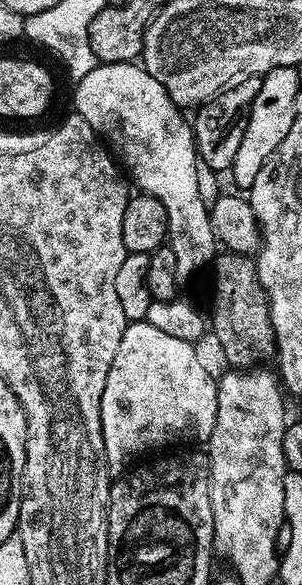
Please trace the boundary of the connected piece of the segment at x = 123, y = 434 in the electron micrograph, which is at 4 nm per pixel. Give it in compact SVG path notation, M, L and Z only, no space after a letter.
M146 321L128 322L109 377L105 377L105 393L101 393L101 433L108 475L124 474L134 455L143 455L162 443L211 438L217 421L219 384L195 350L196 344L169 337Z

